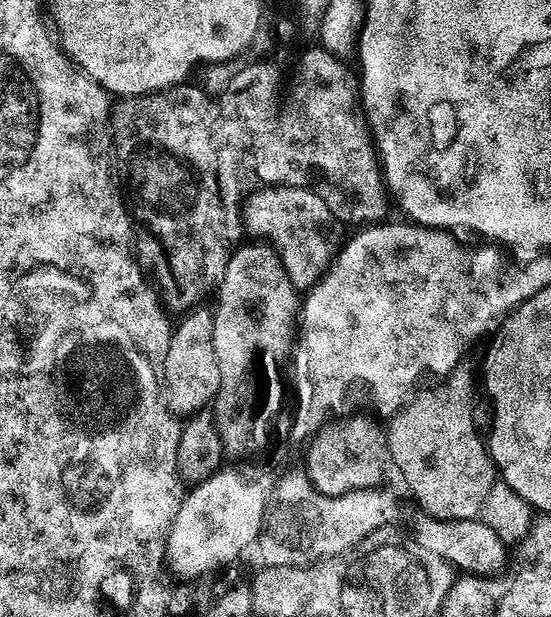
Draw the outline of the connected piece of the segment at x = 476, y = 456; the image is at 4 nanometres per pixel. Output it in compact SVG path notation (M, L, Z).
M458 366L453 372L443 377L442 382L438 383L440 385L438 385L437 388L428 388L425 392L421 392L421 390L417 391L415 395L412 396L411 400L408 401L402 409L396 412L386 424L388 459L391 467L393 469L396 467L397 470L400 471L400 476L404 479L405 486L412 491L413 496L416 498L417 502L420 503L420 508L424 511L423 515L434 520L477 519L482 510L483 502L486 501L487 494L490 493L492 487L498 484L496 465L492 462L492 456L488 452L487 443L482 439L482 436L476 433L476 420L472 417L472 399L476 396L476 388L478 392L478 380L477 377L476 380L472 377L470 369L464 367L465 366Z

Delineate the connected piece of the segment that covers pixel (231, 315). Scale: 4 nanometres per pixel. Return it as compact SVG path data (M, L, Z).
M241 243L233 251L226 274L220 281L218 295L215 297L216 308L212 312L214 354L218 358L220 376L236 372L236 380L240 380L240 372L256 372L256 368L282 368L281 361L277 359L280 357L276 356L293 355L298 340L298 313L302 305L301 293L294 282L290 282L290 274L286 274L286 266L282 266L282 258L272 249L272 245L248 243L252 244Z

